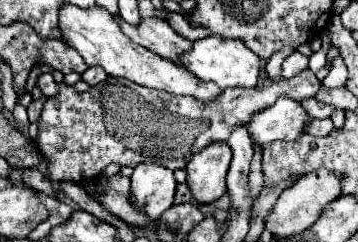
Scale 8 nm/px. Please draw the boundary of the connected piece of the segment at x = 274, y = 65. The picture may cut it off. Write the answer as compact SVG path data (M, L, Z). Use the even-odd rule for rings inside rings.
M283 49L281 53L275 53L273 59L267 61L267 75L269 75L269 79L273 79L273 81L283 81L283 79L285 79L285 77L281 75L281 63L283 63L283 59L285 59L291 51L293 51L293 49Z

